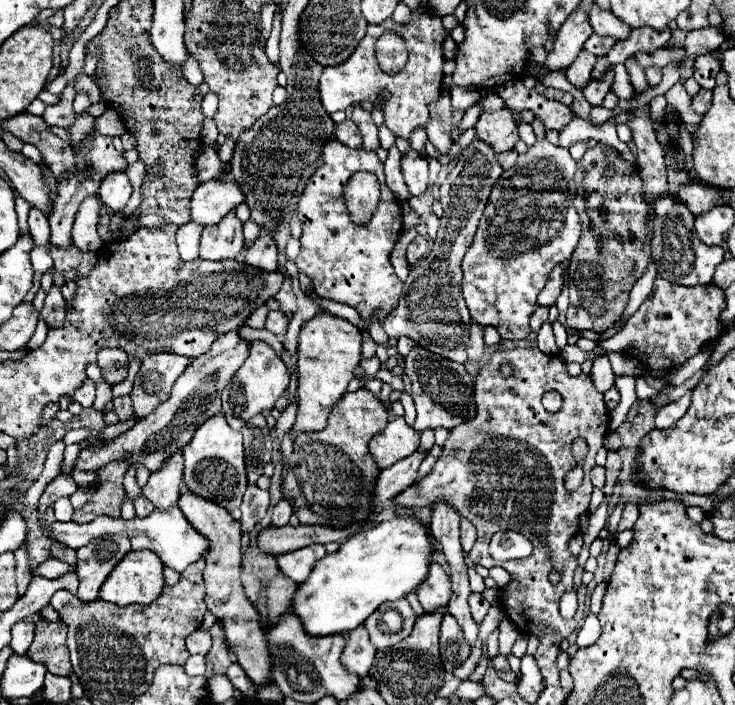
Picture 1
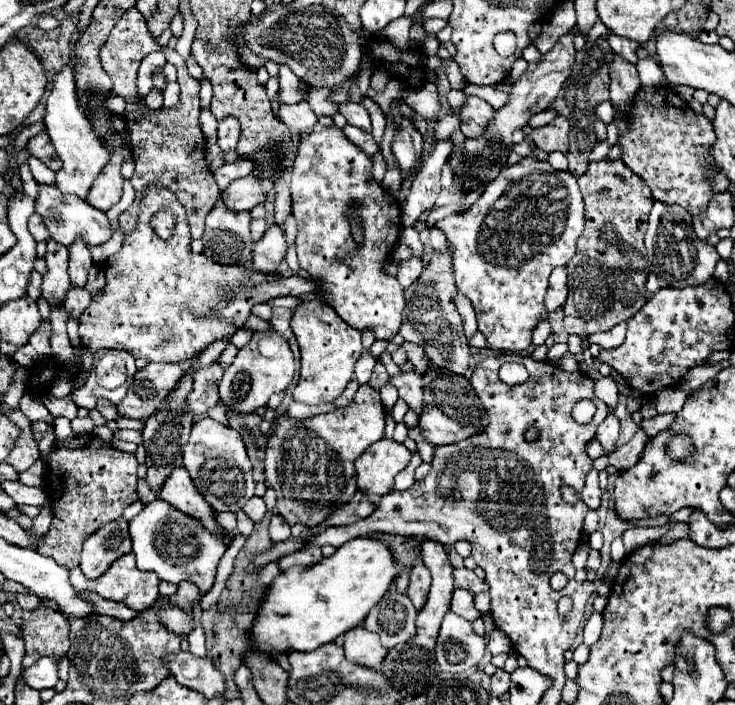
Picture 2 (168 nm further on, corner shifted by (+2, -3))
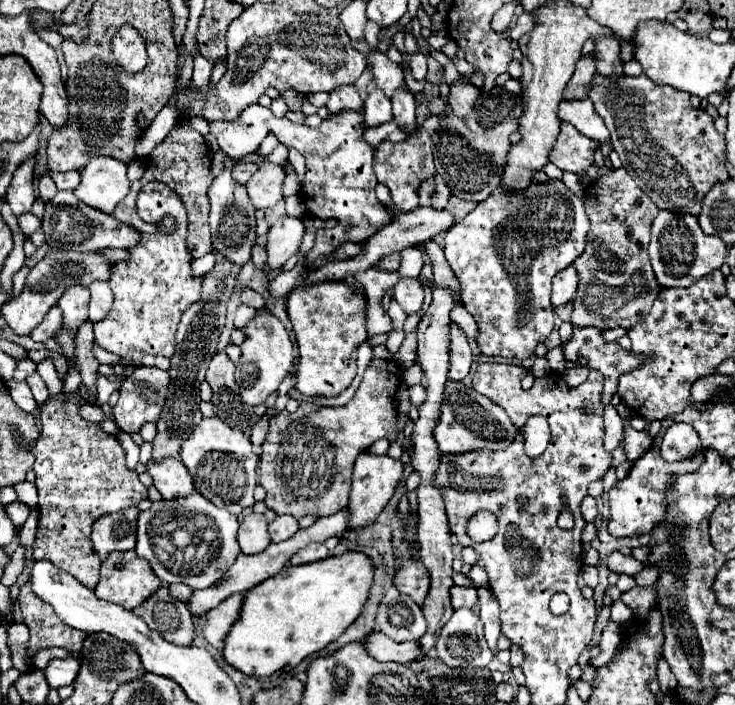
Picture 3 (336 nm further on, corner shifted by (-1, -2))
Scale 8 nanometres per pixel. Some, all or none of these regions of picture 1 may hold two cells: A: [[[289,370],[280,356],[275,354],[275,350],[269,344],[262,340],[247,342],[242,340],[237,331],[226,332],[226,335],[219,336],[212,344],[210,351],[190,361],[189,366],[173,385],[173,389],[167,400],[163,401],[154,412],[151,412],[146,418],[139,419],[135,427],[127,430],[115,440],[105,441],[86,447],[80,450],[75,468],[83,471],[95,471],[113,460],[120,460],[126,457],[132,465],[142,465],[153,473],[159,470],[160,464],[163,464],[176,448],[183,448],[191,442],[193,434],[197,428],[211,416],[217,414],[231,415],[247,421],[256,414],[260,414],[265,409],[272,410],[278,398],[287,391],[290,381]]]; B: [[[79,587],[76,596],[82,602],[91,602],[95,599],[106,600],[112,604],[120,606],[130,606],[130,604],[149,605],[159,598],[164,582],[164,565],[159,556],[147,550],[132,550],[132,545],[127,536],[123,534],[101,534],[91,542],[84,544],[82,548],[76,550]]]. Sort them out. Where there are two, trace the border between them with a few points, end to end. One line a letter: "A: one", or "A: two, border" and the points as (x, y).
A: two, border (250, 343), (242, 364), (220, 392), (221, 411), (223, 413)
B: two, border (131, 548), (100, 585), (99, 597)

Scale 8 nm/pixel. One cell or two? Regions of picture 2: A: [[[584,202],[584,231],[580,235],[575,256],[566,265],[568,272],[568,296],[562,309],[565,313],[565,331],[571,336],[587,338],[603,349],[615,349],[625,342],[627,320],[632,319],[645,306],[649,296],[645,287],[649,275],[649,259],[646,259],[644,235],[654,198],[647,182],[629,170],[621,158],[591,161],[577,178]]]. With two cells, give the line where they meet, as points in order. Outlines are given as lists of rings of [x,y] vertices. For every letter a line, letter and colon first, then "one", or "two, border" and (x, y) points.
A: two, border (625, 321), (622, 320), (608, 330), (593, 332), (586, 337)

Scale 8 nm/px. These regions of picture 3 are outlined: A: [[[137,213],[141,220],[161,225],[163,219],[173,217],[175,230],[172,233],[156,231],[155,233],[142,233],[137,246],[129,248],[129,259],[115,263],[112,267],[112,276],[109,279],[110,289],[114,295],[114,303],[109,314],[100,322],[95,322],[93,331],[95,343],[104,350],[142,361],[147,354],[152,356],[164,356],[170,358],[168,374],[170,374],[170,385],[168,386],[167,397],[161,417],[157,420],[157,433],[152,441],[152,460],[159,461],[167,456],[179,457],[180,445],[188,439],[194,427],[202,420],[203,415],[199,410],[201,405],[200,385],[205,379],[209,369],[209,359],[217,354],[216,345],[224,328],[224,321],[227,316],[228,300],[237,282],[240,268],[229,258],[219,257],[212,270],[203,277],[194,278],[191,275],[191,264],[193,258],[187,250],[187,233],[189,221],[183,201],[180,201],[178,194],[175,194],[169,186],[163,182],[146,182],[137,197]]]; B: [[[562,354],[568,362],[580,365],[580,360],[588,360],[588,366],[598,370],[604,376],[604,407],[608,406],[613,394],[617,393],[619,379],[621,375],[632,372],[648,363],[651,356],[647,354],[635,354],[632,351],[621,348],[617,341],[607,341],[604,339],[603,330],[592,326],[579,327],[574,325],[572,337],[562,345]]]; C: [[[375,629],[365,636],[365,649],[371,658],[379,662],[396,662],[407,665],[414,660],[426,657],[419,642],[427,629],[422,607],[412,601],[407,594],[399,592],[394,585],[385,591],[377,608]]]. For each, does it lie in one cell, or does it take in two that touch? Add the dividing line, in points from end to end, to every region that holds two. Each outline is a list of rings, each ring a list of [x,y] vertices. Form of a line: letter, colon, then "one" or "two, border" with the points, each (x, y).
A: two, border (202, 278), (198, 299), (180, 316), (174, 335), (174, 353), (169, 357)
B: one
C: two, border (376, 630), (385, 633), (397, 641), (418, 639)

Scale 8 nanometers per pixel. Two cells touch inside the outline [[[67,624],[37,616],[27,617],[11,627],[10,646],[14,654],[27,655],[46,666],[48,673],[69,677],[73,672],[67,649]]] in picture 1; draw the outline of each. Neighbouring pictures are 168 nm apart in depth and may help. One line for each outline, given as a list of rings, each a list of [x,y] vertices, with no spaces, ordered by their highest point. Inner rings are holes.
[[[37,616],[34,621],[34,639],[26,653],[34,662],[46,666],[48,673],[69,677],[73,672],[67,649],[67,624],[52,622]]]
[[[27,617],[16,622],[11,627],[11,642],[10,646],[14,654],[26,655],[28,648],[33,643],[35,631],[35,618]]]

